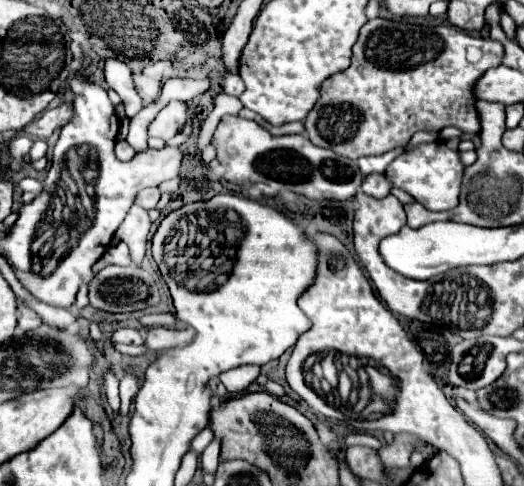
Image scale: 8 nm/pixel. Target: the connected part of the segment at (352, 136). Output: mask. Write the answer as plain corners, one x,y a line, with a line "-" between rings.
386,18
368,20
352,48
350,68
322,82
320,98
304,118
306,136
322,148
358,160
362,156
378,156
402,148
418,130
440,132
446,126
456,126
466,134
476,134
480,130
480,120
472,86
488,68
500,66
502,50
504,46
498,40
476,38
454,26
420,26

